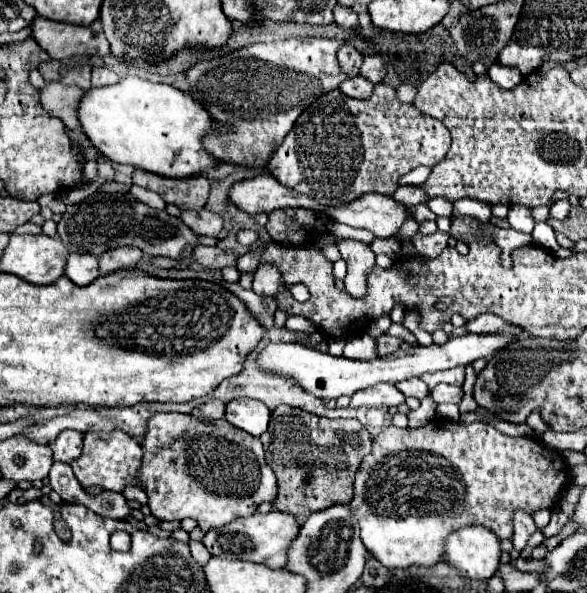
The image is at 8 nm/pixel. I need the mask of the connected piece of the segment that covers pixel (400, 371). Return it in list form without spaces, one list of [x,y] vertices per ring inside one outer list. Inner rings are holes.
[[[502,332],[502,334],[464,334],[458,338],[450,338],[446,344],[442,346],[414,346],[414,348],[398,348],[392,354],[374,358],[374,360],[348,360],[348,358],[336,358],[330,356],[326,352],[302,346],[302,344],[268,344],[260,356],[258,356],[258,364],[264,370],[276,372],[284,378],[290,378],[294,382],[298,382],[304,390],[308,390],[310,394],[324,398],[324,400],[332,400],[332,398],[340,398],[340,396],[352,396],[358,390],[376,386],[380,382],[388,382],[388,384],[396,384],[402,382],[404,378],[412,378],[412,376],[422,376],[426,372],[438,372],[438,370],[450,370],[456,366],[468,366],[472,362],[476,362],[478,358],[490,360],[500,348],[504,348],[506,344],[510,344],[512,340],[516,340],[514,334]]]

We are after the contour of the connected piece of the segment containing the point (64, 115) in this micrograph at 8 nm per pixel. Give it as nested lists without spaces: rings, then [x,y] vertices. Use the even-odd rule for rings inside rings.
[[[50,82],[40,90],[40,102],[48,114],[56,114],[68,128],[80,128],[78,104],[84,96],[82,88]]]

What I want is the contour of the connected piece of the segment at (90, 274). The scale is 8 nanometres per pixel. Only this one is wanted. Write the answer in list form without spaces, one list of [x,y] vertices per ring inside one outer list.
[[[70,254],[68,264],[66,264],[66,276],[78,286],[88,286],[90,282],[94,282],[100,276],[100,272],[98,272],[98,256]]]

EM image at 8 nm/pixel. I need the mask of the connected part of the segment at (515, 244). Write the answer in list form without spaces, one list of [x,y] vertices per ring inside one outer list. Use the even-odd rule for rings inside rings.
[[[492,228],[492,234],[494,234],[494,242],[502,248],[501,263],[506,269],[512,267],[511,252],[516,248],[522,248],[526,244],[532,244],[532,234],[524,234],[524,232],[518,232],[518,230],[512,230],[512,228]]]

